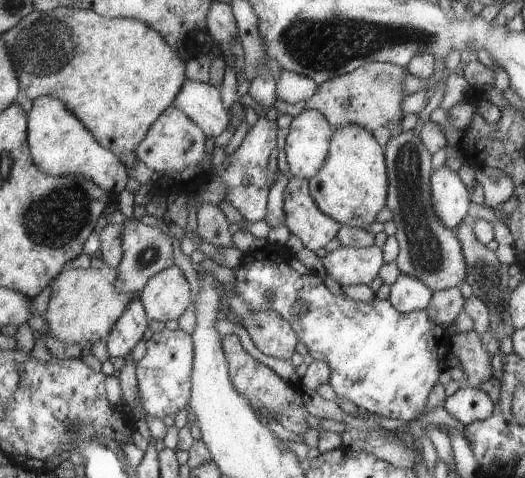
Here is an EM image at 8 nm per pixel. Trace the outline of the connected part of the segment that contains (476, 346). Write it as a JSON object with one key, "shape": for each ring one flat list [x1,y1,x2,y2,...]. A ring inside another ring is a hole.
{"shape":[[474,329,451,337,449,351,455,355,463,370,465,384,478,388,492,376,491,360,486,352,487,336,480,337]]}

